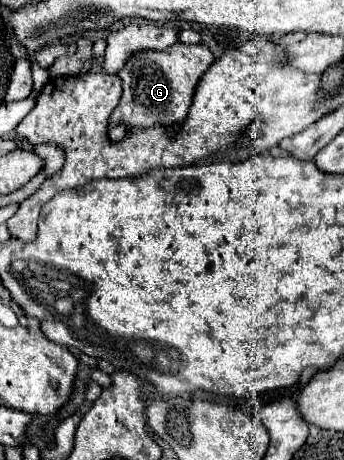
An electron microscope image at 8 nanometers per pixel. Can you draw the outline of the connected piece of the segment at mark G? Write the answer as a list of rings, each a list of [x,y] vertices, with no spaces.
[[[175,43],[163,51],[139,51],[133,53],[123,69],[119,71],[119,77],[123,81],[123,97],[117,105],[117,109],[111,115],[111,123],[125,123],[127,127],[151,127],[153,123],[167,123],[173,125],[177,121],[183,121],[187,117],[189,105],[193,101],[195,85],[205,73],[205,69],[215,61],[211,51],[197,43],[197,45],[183,45]]]

